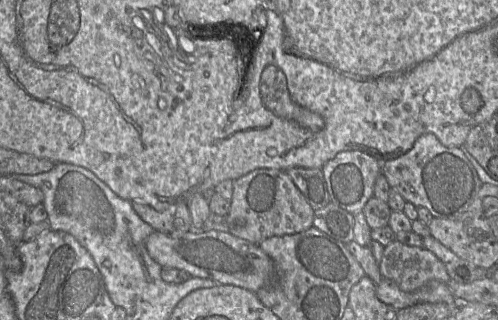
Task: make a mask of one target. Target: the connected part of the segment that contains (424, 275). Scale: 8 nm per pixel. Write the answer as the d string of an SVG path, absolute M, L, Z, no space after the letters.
M397 240L384 246L378 266L382 278L392 280L405 292L415 291L431 280L447 283L450 279L445 265L432 252Z

